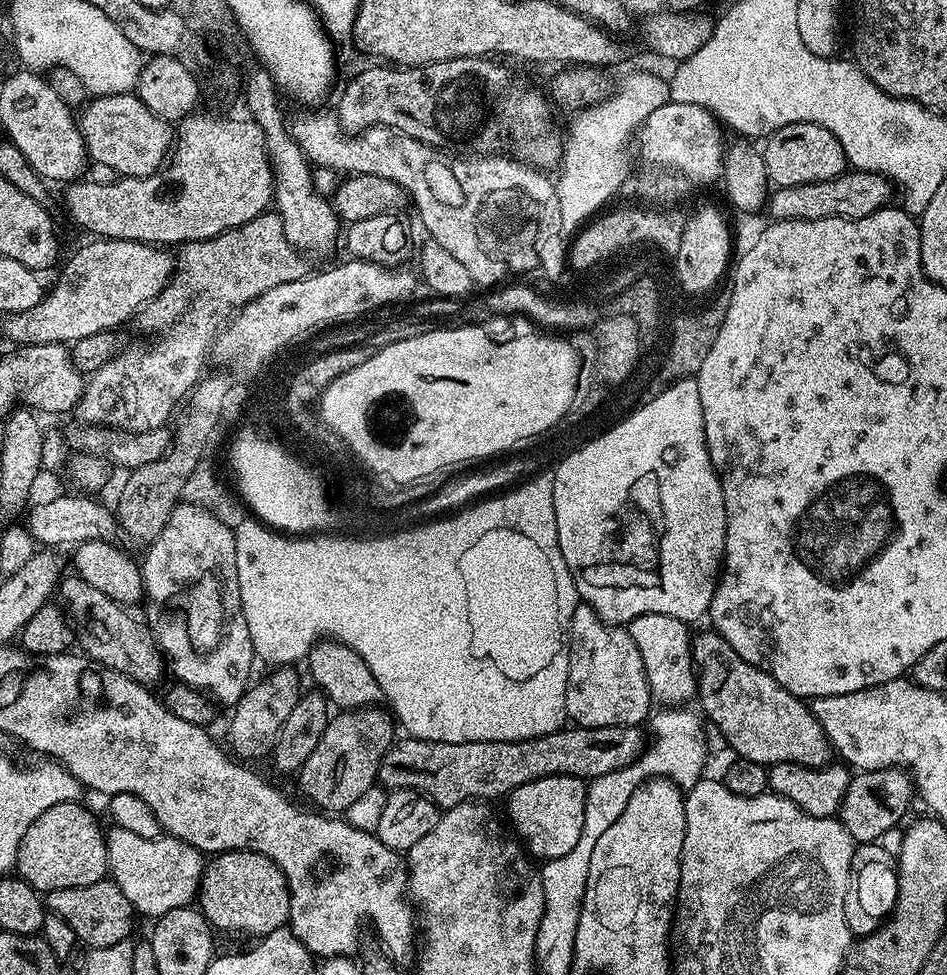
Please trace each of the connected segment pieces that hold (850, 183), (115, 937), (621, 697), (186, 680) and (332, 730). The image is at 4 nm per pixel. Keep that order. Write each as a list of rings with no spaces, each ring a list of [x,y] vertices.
[[[846,170],[826,182],[776,188],[766,201],[766,212],[777,220],[817,220],[818,218],[866,218],[885,207],[894,192],[889,179],[878,173]]]
[[[110,878],[99,880],[90,886],[50,890],[46,893],[46,908],[51,915],[62,918],[62,922],[67,922],[70,930],[74,930],[77,941],[81,945],[88,944],[89,949],[114,946],[133,935],[132,903]]]
[[[577,603],[570,629],[567,719],[582,728],[631,728],[643,725],[653,708],[642,654],[638,654],[627,627],[608,624],[590,605]]]
[[[181,502],[170,514],[162,534],[148,545],[143,556],[143,599],[146,604],[148,600],[148,631],[156,639],[156,647],[160,649],[170,672],[176,675],[173,677],[179,683],[207,694],[217,705],[236,705],[249,687],[248,675],[252,672],[254,653],[239,596],[241,565],[235,560],[233,529],[205,505]]]
[[[383,707],[353,708],[336,715],[329,719],[314,754],[306,758],[298,773],[301,790],[317,804],[317,809],[328,814],[347,813],[357,798],[374,787],[382,758],[398,736],[393,717]]]

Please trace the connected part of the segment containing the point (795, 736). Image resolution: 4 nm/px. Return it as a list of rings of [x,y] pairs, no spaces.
[[[707,630],[699,637],[698,635],[692,641],[692,662],[693,665],[698,669],[698,679],[696,682],[696,690],[698,693],[698,701],[700,700],[699,711],[703,713],[705,717],[718,728],[721,732],[722,738],[725,740],[727,747],[735,754],[737,757],[749,760],[750,762],[758,762],[765,766],[771,766],[774,764],[779,764],[781,760],[790,762],[791,764],[801,764],[803,768],[822,768],[825,767],[833,759],[834,753],[832,750],[832,744],[826,738],[826,734],[822,730],[822,726],[818,722],[816,715],[812,713],[811,707],[801,697],[794,695],[790,690],[786,690],[779,684],[779,682],[772,677],[771,672],[764,672],[761,668],[755,668],[750,662],[746,662],[743,658],[738,655],[734,650],[734,646],[730,646],[730,642],[726,642],[720,636],[719,632],[715,630]]]

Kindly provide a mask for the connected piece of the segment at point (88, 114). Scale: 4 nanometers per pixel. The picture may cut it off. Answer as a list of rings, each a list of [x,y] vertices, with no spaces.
[[[132,92],[89,99],[79,109],[78,123],[88,160],[109,165],[117,177],[151,176],[164,167],[174,143],[173,125],[150,111]]]

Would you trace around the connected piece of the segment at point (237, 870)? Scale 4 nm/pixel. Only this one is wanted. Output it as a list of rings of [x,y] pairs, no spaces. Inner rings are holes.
[[[233,850],[215,853],[200,879],[198,908],[217,933],[241,932],[259,938],[289,923],[290,898],[282,870],[260,852]]]

